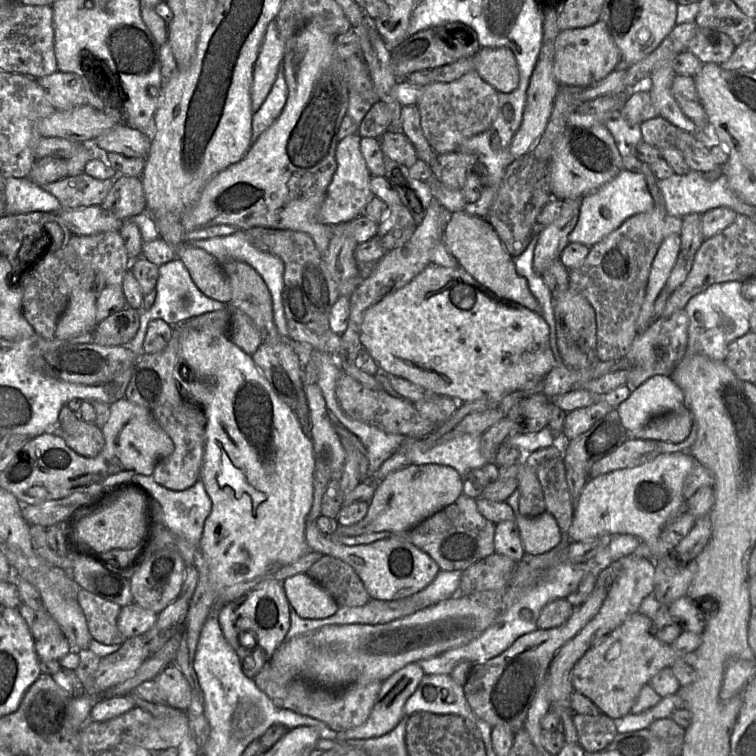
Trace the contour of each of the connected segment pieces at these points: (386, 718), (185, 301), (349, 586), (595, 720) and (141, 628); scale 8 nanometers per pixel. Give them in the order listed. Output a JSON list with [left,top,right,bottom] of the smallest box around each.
[[336,663,424,741],[127,258,228,362],[307,556,370,607],[574,713,619,753],[117,603,157,638]]

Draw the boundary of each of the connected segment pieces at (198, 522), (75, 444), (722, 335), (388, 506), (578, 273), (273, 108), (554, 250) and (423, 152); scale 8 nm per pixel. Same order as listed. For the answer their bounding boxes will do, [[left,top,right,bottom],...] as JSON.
[[132,474,212,547],[58,415,105,457],[685,281,752,361],[338,465,464,536],[569,206,682,361],[252,70,288,140],[533,200,581,275],[401,105,438,166]]

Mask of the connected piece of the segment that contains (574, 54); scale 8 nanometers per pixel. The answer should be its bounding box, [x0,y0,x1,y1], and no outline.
[553,19,621,87]

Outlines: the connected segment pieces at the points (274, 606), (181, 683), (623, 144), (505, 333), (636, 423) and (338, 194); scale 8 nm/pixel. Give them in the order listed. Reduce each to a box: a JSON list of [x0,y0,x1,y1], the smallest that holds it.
[[215,579,290,679],[154,664,192,711],[605,108,642,157],[360,263,555,403],[618,375,686,433],[317,134,375,226]]

